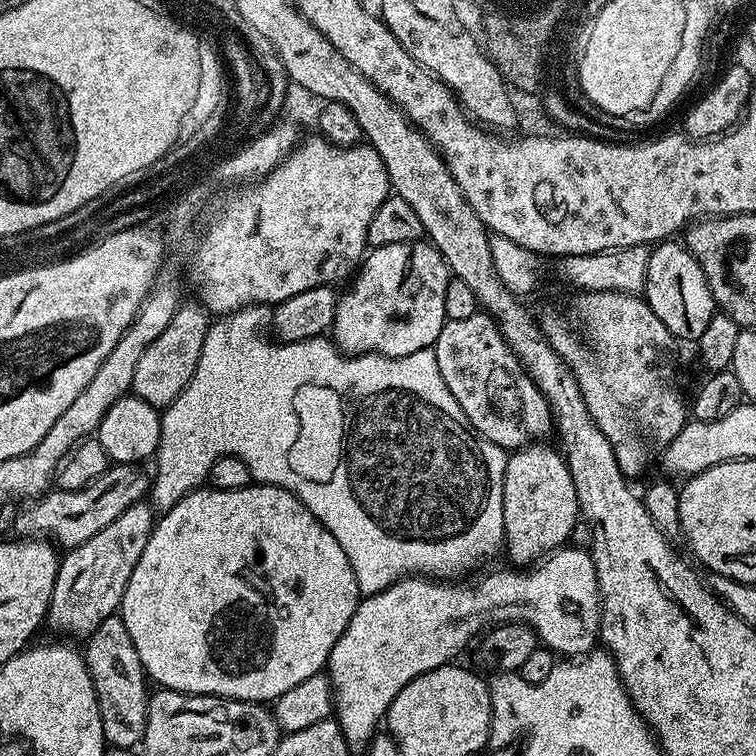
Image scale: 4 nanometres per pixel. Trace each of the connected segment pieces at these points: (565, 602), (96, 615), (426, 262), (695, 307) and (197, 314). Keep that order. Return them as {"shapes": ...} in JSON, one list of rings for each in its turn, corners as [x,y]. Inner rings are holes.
{"shapes":[[[[565,546],[545,556],[531,570],[507,567],[496,568],[469,584],[405,576],[386,590],[365,595],[361,599],[350,626],[342,638],[334,642],[334,650],[330,650],[326,665],[326,675],[331,681],[334,697],[334,719],[339,722],[348,744],[367,745],[377,735],[376,723],[379,720],[381,723],[387,717],[390,702],[398,698],[398,692],[404,686],[430,670],[453,663],[456,655],[468,643],[471,645],[489,626],[509,622],[527,624],[535,630],[537,641],[543,647],[551,648],[553,653],[564,658],[583,658],[597,647],[600,639],[601,595],[591,551]]],[[[141,502],[122,510],[106,530],[98,530],[94,538],[82,542],[76,548],[63,553],[58,578],[54,578],[54,594],[50,598],[47,627],[56,632],[65,632],[68,636],[91,636],[93,630],[106,618],[117,615],[120,603],[126,594],[126,582],[146,550],[146,542],[158,519],[151,503]]],[[[394,242],[394,246],[371,249],[351,281],[352,289],[337,301],[331,339],[341,352],[349,356],[405,356],[433,347],[446,319],[444,311],[449,279],[448,263],[431,242]]],[[[660,242],[652,248],[642,295],[654,310],[654,314],[662,318],[666,330],[670,330],[670,334],[680,342],[699,341],[712,313],[717,311],[710,286],[702,274],[702,266],[698,266],[696,259],[680,242]]],[[[183,303],[171,319],[170,326],[166,326],[166,330],[162,330],[162,334],[158,334],[150,346],[146,346],[146,354],[142,354],[142,362],[138,362],[138,370],[134,374],[132,392],[157,410],[173,404],[197,369],[209,327],[210,316],[203,305]]]]}

